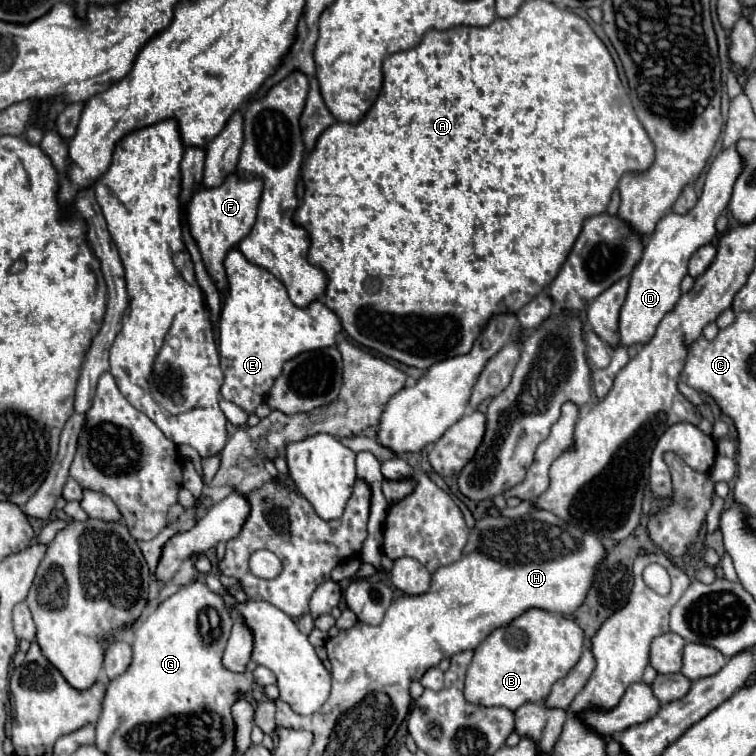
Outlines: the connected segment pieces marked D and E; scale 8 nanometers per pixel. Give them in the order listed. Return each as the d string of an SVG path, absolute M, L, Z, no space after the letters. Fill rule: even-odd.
M730 146L730 148L722 150L714 158L714 162L712 162L712 166L706 174L704 192L698 198L698 204L684 216L678 216L678 214L670 212L668 216L664 216L658 222L654 234L650 234L646 238L644 254L642 254L640 262L636 264L636 268L632 270L628 298L626 298L626 302L620 310L620 326L618 326L620 342L618 342L618 346L628 348L628 346L646 344L656 334L656 328L658 328L660 320L668 312L672 312L672 308L676 306L676 302L680 298L680 282L688 274L688 270L686 270L688 258L700 246L708 244L714 238L716 218L728 206L732 186L734 186L734 180L738 178L740 170L742 170L742 162L738 160L736 148Z
M234 248L228 252L226 260L226 274L228 274L228 294L224 300L224 308L220 314L220 366L224 368L224 386L222 386L222 398L238 404L242 410L250 412L256 410L264 402L264 394L270 390L274 380L282 372L282 364L302 352L308 350L318 350L318 348L328 348L336 344L336 334L342 332L342 322L340 318L328 310L320 300L314 300L306 308L298 308L292 304L288 298L288 292L284 284L274 278L268 270L252 264L246 260L246 256Z

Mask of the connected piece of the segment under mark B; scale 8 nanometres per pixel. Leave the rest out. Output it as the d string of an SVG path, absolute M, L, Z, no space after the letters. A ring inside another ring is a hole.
M530 608L512 624L496 628L476 650L466 672L464 696L472 704L480 706L504 706L518 710L528 702L542 702L556 680L564 678L578 662L582 654L584 632L574 620L550 614L546 610ZM520 630L520 646L518 646Z

